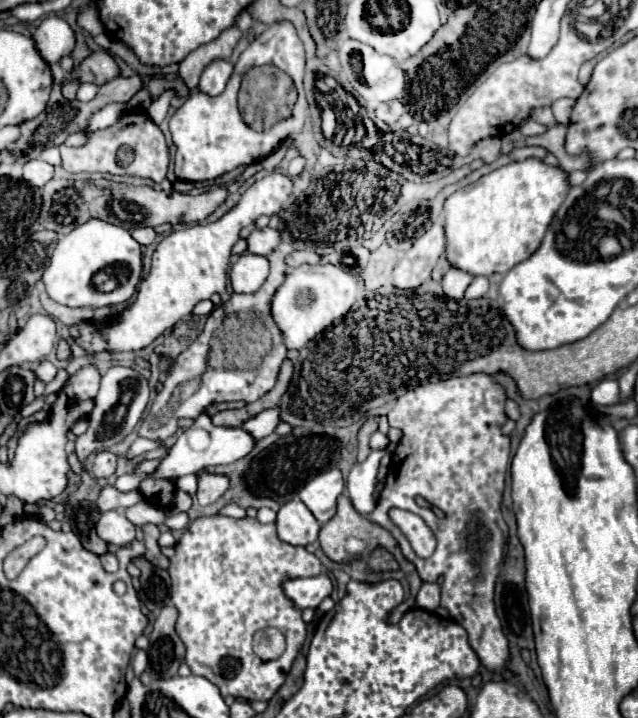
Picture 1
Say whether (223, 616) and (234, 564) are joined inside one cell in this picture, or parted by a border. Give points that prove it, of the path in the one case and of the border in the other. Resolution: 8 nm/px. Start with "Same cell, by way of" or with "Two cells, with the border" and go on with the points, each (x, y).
Same cell, by way of (220, 605), (228, 568)

